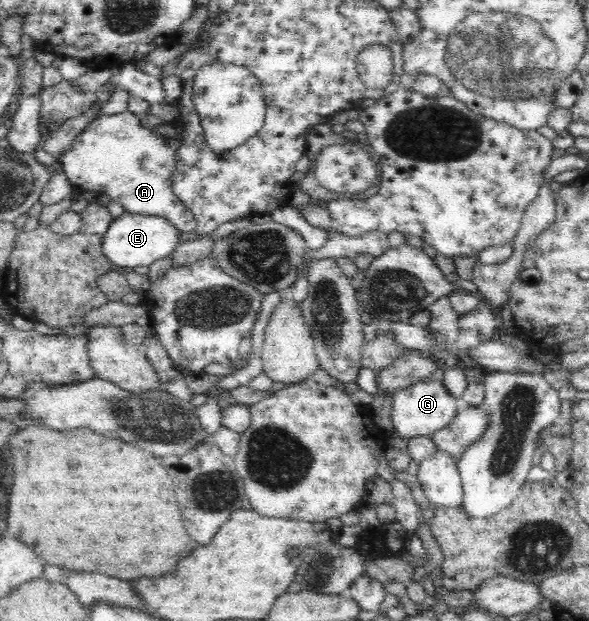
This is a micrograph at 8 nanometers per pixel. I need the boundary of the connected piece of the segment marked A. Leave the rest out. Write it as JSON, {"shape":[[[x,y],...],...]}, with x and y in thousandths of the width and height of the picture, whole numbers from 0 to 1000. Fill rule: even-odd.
{"shape":[[[214,177],[192,185],[178,184],[156,193],[156,198],[151,198],[122,230],[117,230],[109,246],[100,250],[97,261],[102,262],[109,280],[134,314],[143,309],[163,309],[166,320],[180,327],[188,324],[204,327],[214,341],[280,349],[302,374],[326,374],[334,364],[329,346],[292,309],[292,279],[299,275],[299,266],[302,266],[301,240],[295,242],[285,235],[282,224],[285,221],[263,214],[260,206],[241,203],[238,185],[222,179]]]}

